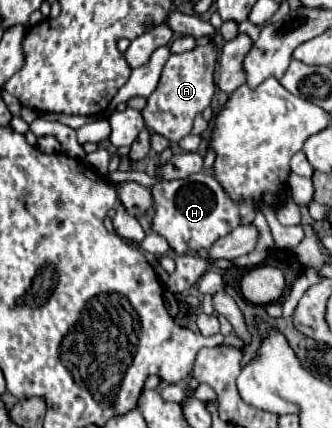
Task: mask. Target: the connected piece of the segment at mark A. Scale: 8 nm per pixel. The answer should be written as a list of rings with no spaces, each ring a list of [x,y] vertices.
[[[216,43],[198,45],[186,53],[172,53],[162,69],[162,77],[154,93],[148,97],[148,105],[142,111],[142,117],[150,129],[164,135],[170,143],[178,143],[192,129],[194,117],[202,113],[214,95],[214,65],[216,65]]]

